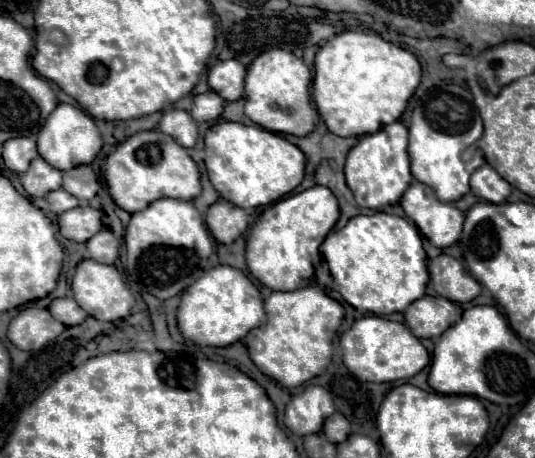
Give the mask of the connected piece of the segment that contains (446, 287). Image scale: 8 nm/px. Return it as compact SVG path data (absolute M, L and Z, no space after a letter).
M438 255L436 259L430 259L428 271L438 295L452 299L454 303L468 303L480 293L478 281L458 259L450 255Z

